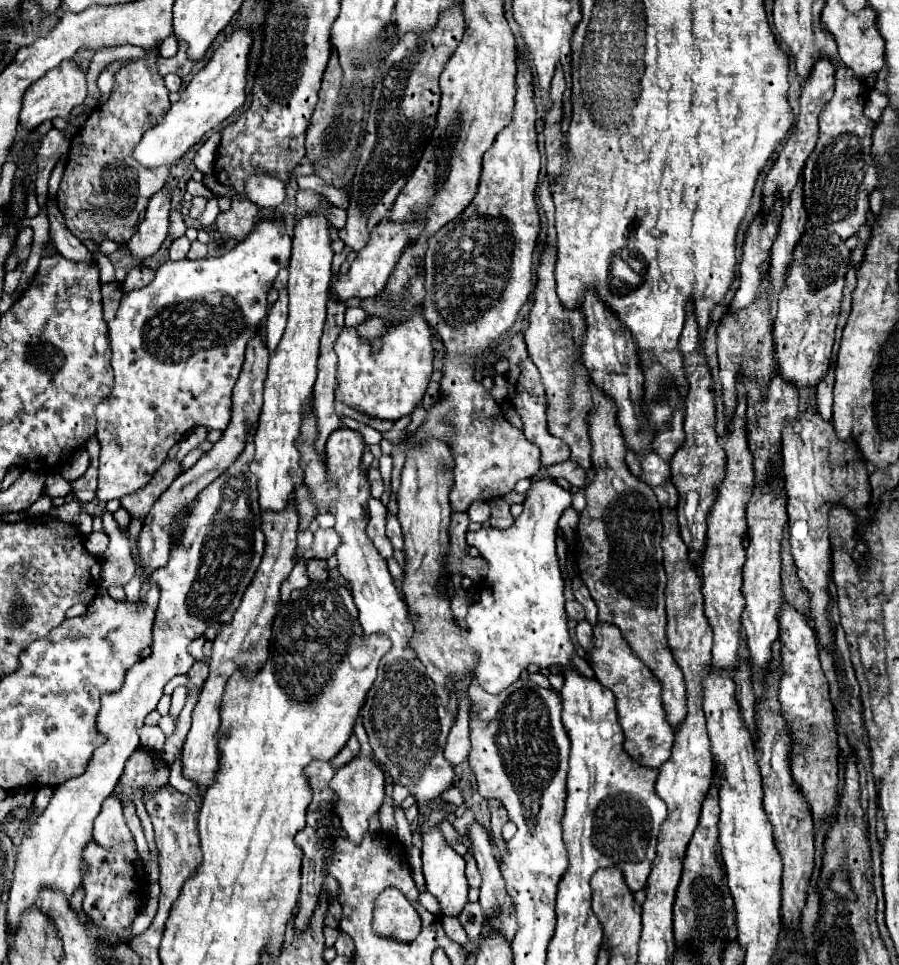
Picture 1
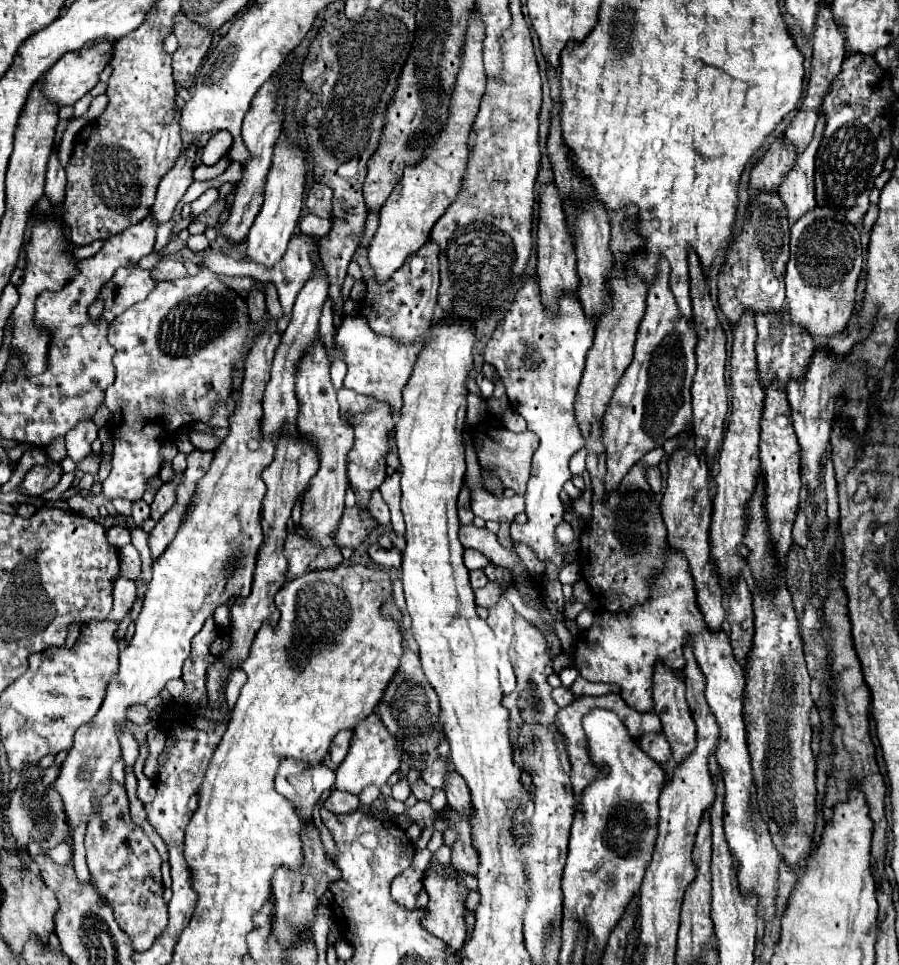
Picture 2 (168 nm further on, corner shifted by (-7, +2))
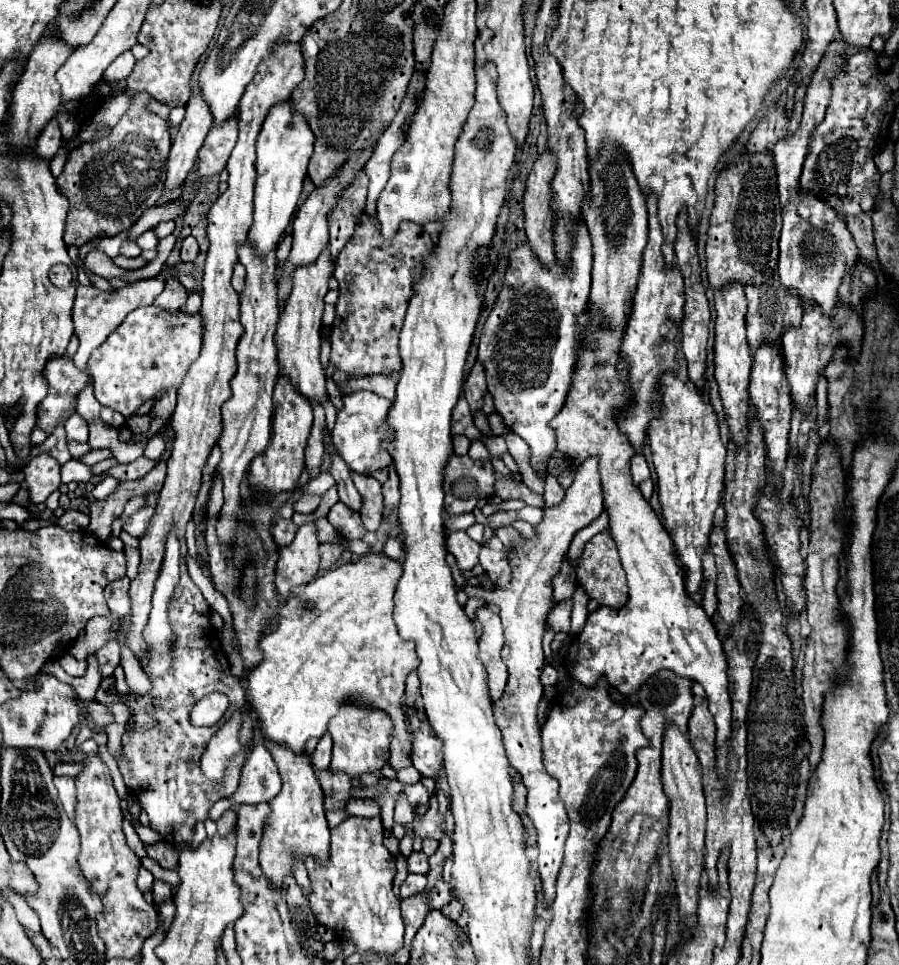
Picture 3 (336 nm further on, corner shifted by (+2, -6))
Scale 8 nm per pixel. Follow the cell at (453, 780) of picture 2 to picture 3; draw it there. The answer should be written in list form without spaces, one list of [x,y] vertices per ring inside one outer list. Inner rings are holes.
[[[408,709],[406,719],[410,721],[410,735],[412,735],[412,745],[408,755],[414,767],[424,777],[434,779],[442,767],[442,741],[430,729],[424,711]]]

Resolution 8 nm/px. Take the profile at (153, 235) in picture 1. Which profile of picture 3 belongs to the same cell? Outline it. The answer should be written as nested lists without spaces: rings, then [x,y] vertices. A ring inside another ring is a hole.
[[[194,93],[186,103],[186,117],[180,123],[180,131],[176,139],[172,141],[172,149],[168,157],[166,189],[174,189],[186,179],[186,175],[194,167],[196,155],[212,123],[214,123],[214,117],[204,97],[200,93]]]

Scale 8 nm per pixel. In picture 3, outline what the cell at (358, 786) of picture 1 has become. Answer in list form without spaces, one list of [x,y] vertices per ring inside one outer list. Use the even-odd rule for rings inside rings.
[[[342,705],[336,717],[330,719],[328,733],[334,739],[334,753],[332,753],[332,771],[344,771],[350,777],[360,777],[360,773],[374,773],[384,767],[390,757],[390,731],[392,721],[388,713],[372,707],[362,705]]]

